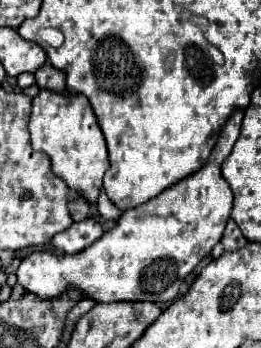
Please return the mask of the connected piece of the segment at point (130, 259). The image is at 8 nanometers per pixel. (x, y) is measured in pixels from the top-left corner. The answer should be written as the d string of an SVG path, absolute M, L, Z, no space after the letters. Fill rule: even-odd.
M234 111L200 171L168 187L148 203L124 211L116 227L104 233L82 253L54 255L44 251L22 259L16 271L18 283L24 291L40 299L56 299L64 291L76 289L84 299L92 299L94 303L172 303L178 297L180 283L222 239L224 227L230 219L234 197L220 173L220 167L240 137L240 125L242 111Z

